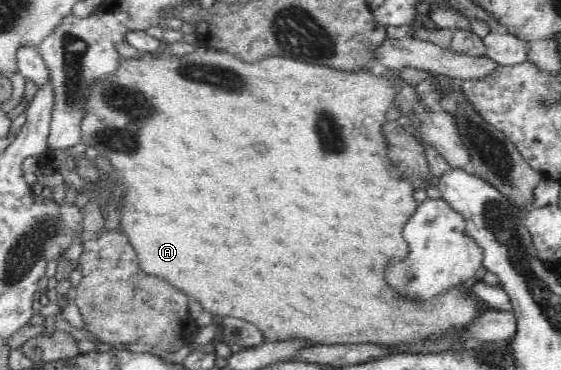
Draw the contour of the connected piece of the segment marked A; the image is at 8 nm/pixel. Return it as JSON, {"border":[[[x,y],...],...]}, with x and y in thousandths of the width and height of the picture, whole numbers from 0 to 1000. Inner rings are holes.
{"border":[[[373,124],[349,127],[344,141],[326,149],[250,138],[246,157],[216,151],[207,192],[196,208],[175,219],[164,214],[164,230],[157,230],[146,289],[150,314],[143,332],[141,386],[166,397],[171,424],[194,435],[198,473],[203,473],[203,462],[217,468],[217,489],[225,489],[225,522],[217,522],[210,554],[210,622],[228,638],[250,700],[248,719],[267,743],[282,743],[299,765],[314,765],[307,776],[328,786],[335,803],[358,819],[374,849],[398,859],[419,857],[449,873],[467,895],[472,919],[485,924],[531,914],[556,930],[681,927],[695,946],[713,946],[724,957],[783,954],[788,946],[834,938],[834,930],[825,927],[761,922],[761,914],[770,914],[777,924],[790,903],[834,881],[866,835],[863,819],[832,792],[832,770],[800,781],[799,792],[791,789],[791,797],[781,803],[777,819],[749,824],[709,803],[684,759],[684,716],[699,711],[699,700],[720,700],[727,689],[727,662],[718,638],[720,603],[738,581],[747,554],[734,530],[738,503],[717,484],[713,462],[688,427],[688,373],[677,357],[681,332],[688,327],[688,300],[706,251],[709,238],[692,216],[692,205],[670,205],[656,189],[617,195],[496,151],[471,154],[449,176],[435,170],[412,143]],[[453,386],[478,392],[478,414],[460,419],[449,403]]]}

